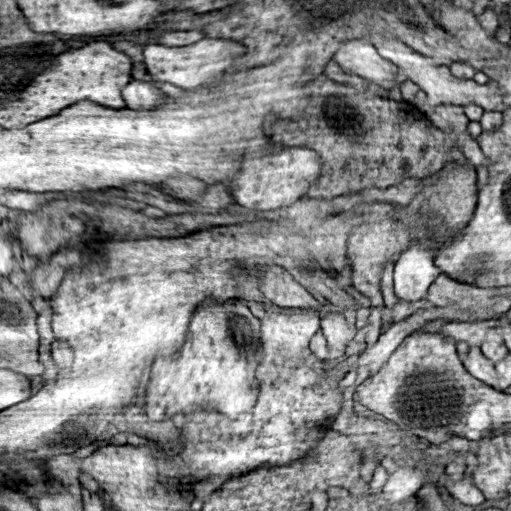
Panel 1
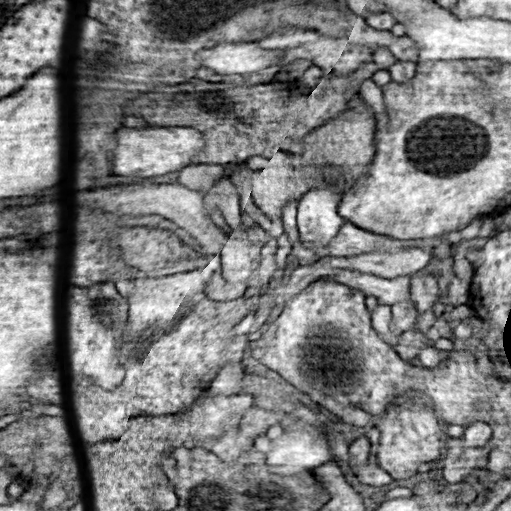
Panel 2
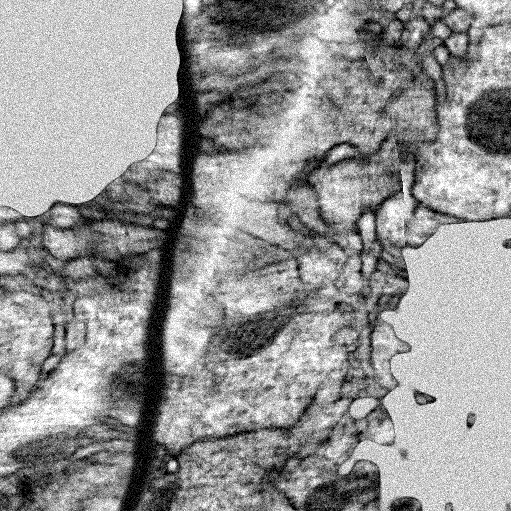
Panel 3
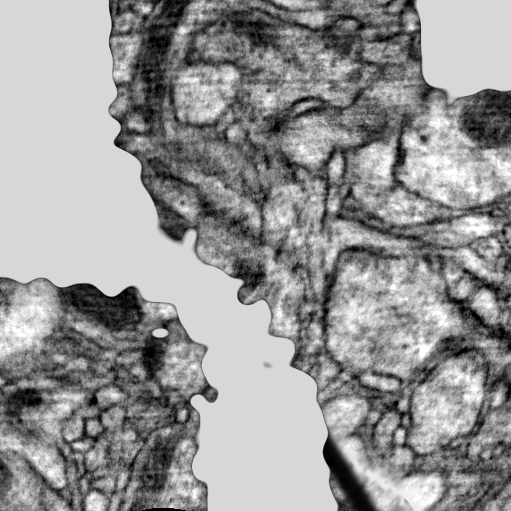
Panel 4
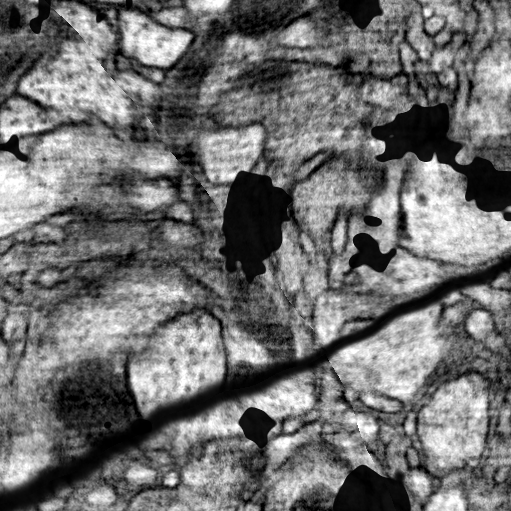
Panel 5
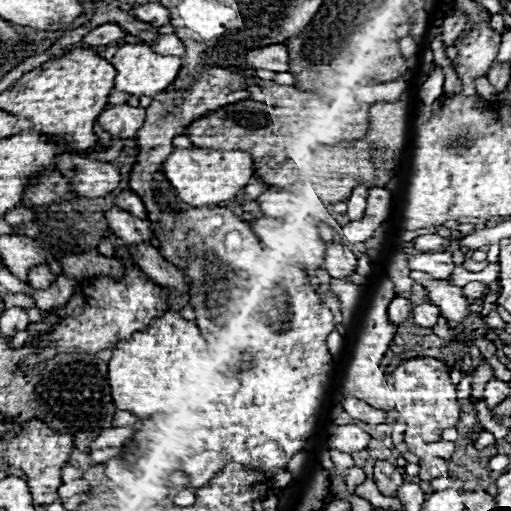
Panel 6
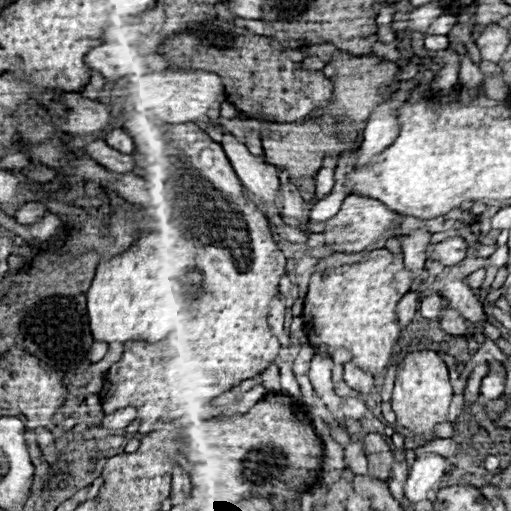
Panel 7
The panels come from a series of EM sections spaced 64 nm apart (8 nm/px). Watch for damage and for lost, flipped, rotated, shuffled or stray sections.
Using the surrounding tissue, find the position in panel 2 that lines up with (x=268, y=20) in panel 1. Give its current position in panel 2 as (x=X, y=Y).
(x=137, y=21)

